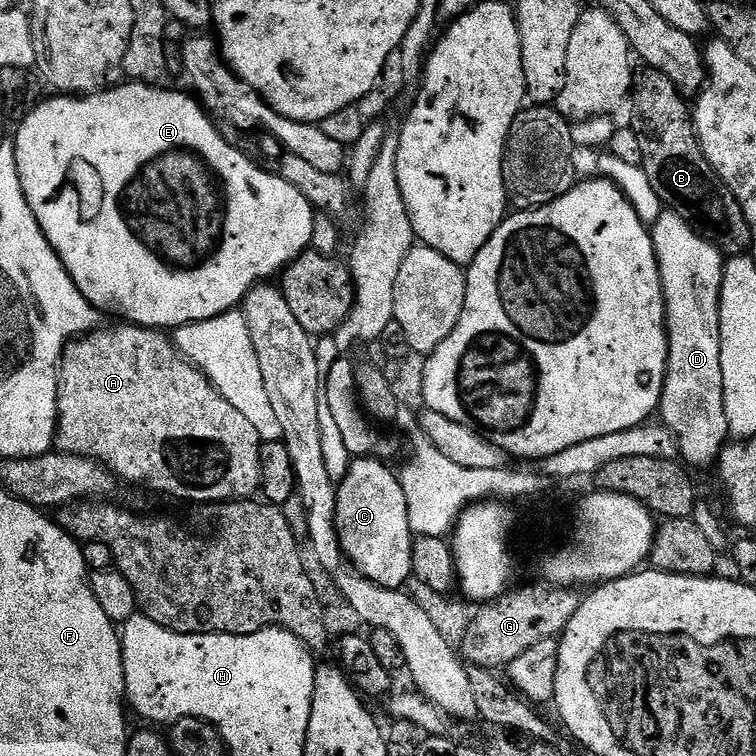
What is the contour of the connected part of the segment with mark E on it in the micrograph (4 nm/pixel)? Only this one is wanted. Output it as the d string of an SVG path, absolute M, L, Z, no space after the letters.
M124 82L115 88L109 88L106 92L93 92L91 94L56 94L53 100L48 98L41 99L40 103L32 109L31 114L25 120L19 121L14 137L16 146L16 165L18 166L18 178L22 182L22 190L26 202L30 206L30 210L34 214L34 218L38 218L38 226L42 226L42 234L46 234L46 238L50 242L50 246L58 254L58 258L62 262L62 266L66 266L66 270L70 274L70 278L74 282L74 286L78 286L78 290L86 298L86 302L90 302L96 307L97 312L116 316L121 321L129 324L139 324L141 328L154 328L157 330L175 330L181 328L183 324L193 324L194 322L202 322L209 320L215 316L222 315L223 312L231 312L239 309L244 303L248 291L256 287L261 282L271 281L273 278L279 277L284 269L288 267L292 261L297 260L304 252L309 251L312 242L312 222L314 219L314 209L308 204L306 198L290 185L289 182L283 181L282 178L273 176L261 167L259 163L251 155L244 155L240 152L237 145L227 140L218 129L215 128L213 117L202 107L199 99L193 98L187 91L184 92L167 92L164 86L153 86L151 84L137 84L135 82Z

